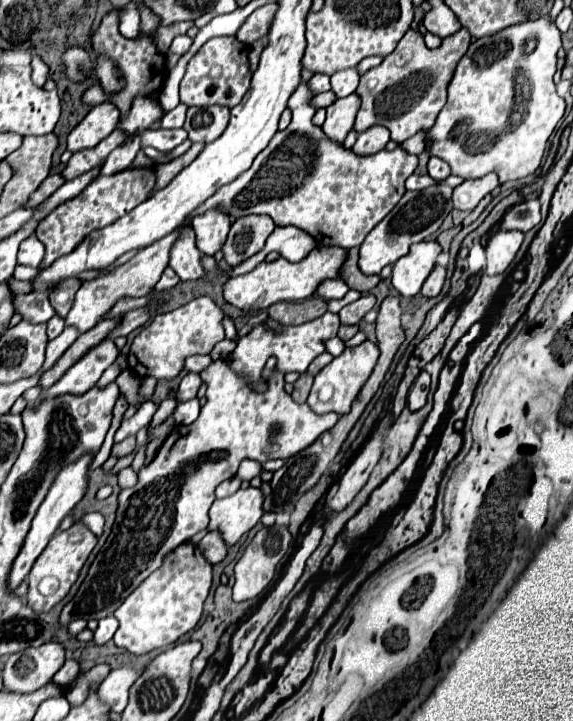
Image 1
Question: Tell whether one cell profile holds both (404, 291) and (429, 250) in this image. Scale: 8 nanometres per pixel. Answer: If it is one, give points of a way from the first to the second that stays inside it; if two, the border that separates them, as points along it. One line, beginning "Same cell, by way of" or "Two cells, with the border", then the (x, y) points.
Same cell, by way of (413, 273)

